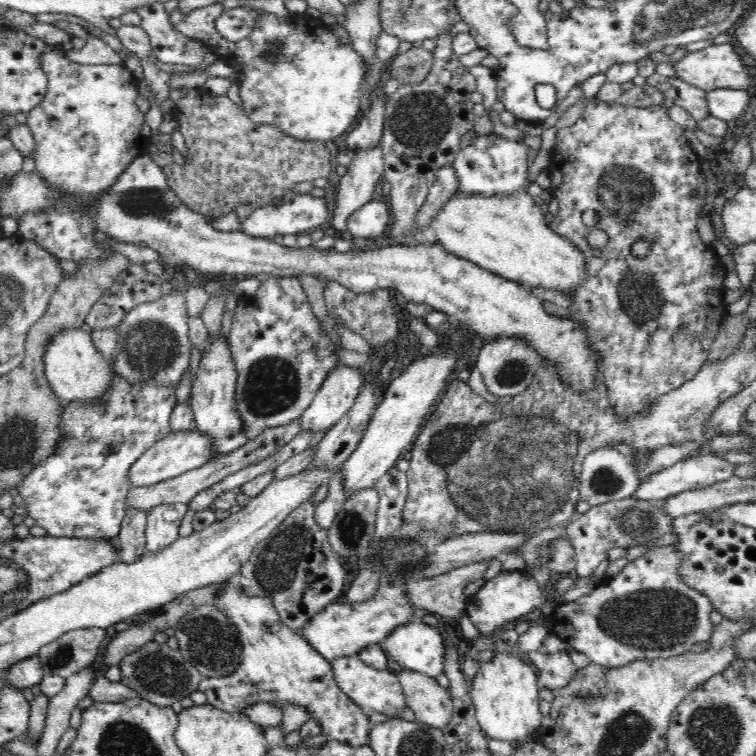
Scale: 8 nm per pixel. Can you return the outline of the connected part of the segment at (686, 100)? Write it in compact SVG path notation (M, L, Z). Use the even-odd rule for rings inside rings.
M657 73L647 78L645 84L654 86L664 98L670 98L674 105L684 108L696 120L710 115L706 103L706 91L697 86L683 82L680 78L666 78Z

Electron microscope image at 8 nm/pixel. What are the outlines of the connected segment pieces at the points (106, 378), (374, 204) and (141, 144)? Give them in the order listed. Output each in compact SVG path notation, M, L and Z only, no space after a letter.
M64 328L56 332L44 348L44 372L52 390L61 402L98 401L110 392L110 367L94 347L88 328Z
M383 199L367 202L346 220L347 237L376 239L378 236L382 236L390 224L390 209L388 201Z
M46 47L42 55L42 71L48 76L47 91L42 102L27 116L27 125L32 129L37 147L33 153L35 171L39 172L53 188L63 190L79 198L80 206L88 205L108 190L122 170L138 156L149 152L154 140L147 134L144 113L136 105L139 74L132 74L124 63L87 66L69 62L65 51Z

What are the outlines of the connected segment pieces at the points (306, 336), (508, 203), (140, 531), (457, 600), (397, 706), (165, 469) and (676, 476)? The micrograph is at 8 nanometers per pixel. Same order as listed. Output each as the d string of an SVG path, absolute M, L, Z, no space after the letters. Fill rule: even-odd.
M268 276L253 295L241 299L233 316L227 341L238 373L235 390L237 412L248 439L255 438L268 428L288 425L300 419L311 406L328 372L334 366L343 364L334 353L335 345L330 337L320 328L299 277Z
M528 185L506 196L497 194L496 196L482 196L456 190L428 224L429 227L434 230L435 242L440 243L448 253L466 259L502 278L517 282L526 289L540 286L540 288L554 288L562 293L562 290L570 292L572 288L580 286L580 282L584 282L586 260L584 260L582 251L578 250L572 241L556 234L556 231L553 231L544 221L542 210L536 204L534 196L528 193Z
M133 506L127 508L119 535L116 537L118 544L122 547L120 559L124 563L134 563L142 557L144 550L147 550L145 540L147 514L148 512L141 508Z
M487 559L458 566L429 579L407 580L404 582L407 595L417 608L426 608L432 614L455 620L466 610L468 598L463 595L466 584L483 578L492 562L492 559Z
M358 656L334 659L331 667L338 687L362 710L376 711L388 718L401 718L403 710L408 707L397 675L387 668L382 670L372 668L364 664L364 661L360 661Z
M192 422L188 430L172 431L134 462L134 466L130 468L130 481L134 487L151 486L180 476L180 474L194 470L194 468L200 468L214 459L214 456L218 457L214 442L216 441L212 437L198 431L196 422Z
M696 455L689 459L672 464L672 466L661 469L657 474L651 475L641 482L639 488L632 496L640 501L664 501L666 498L681 494L688 490L704 489L718 482L729 480L734 475L735 466L731 466L728 462L717 458L714 455Z

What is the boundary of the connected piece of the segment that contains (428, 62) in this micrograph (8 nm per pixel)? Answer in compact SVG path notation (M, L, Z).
M412 47L401 56L396 56L388 65L393 79L409 86L424 81L433 66L433 54L422 47Z

